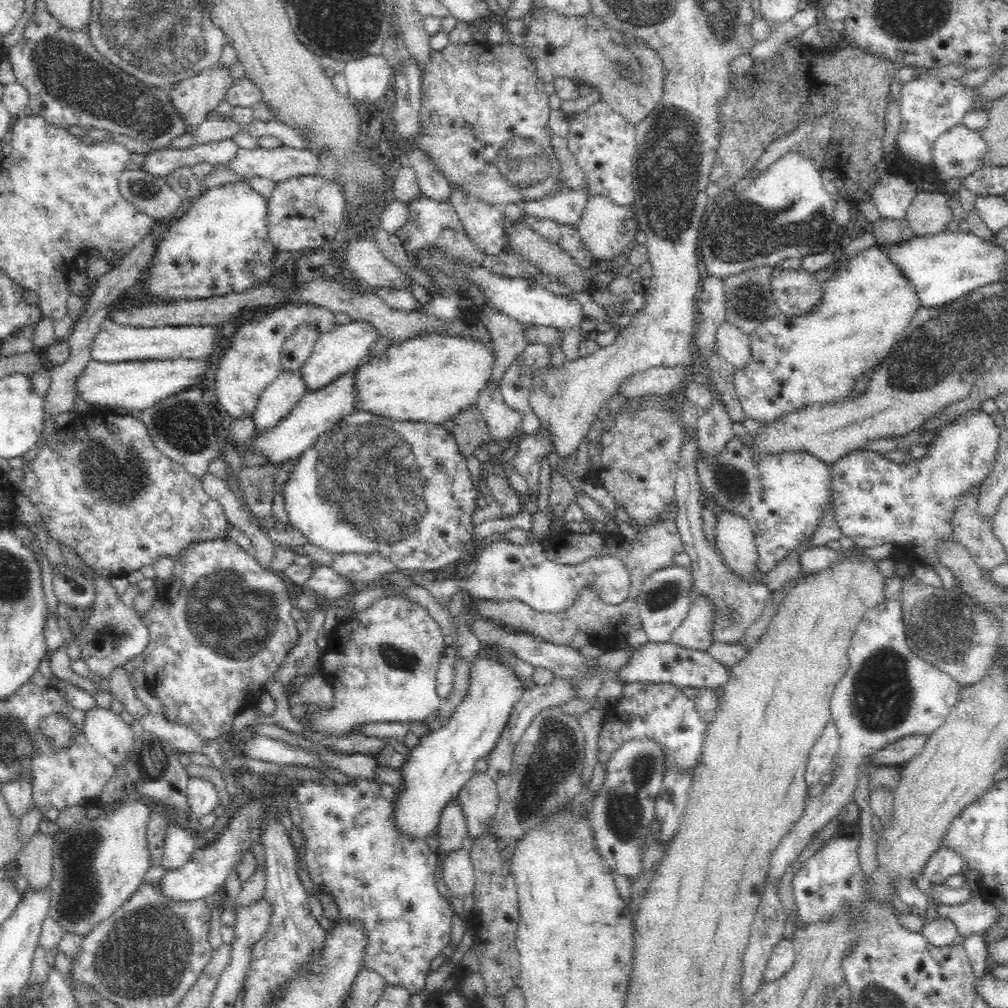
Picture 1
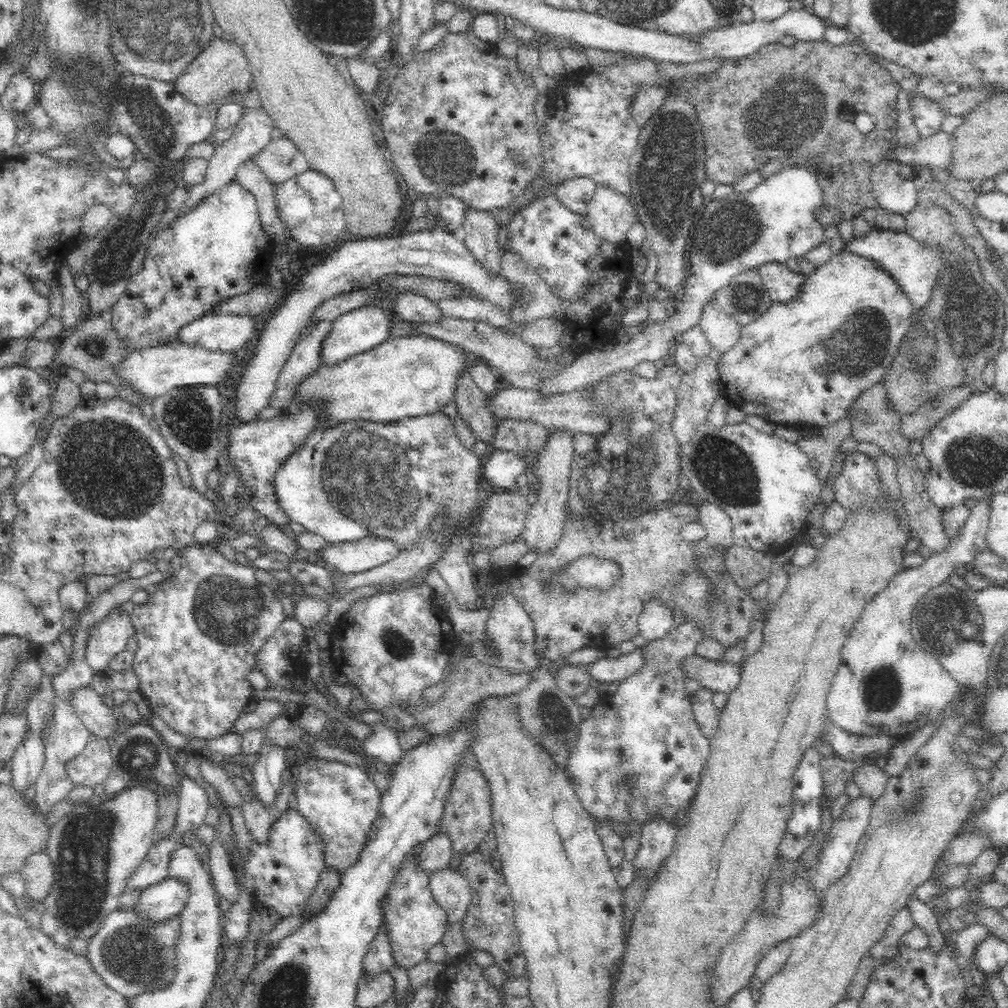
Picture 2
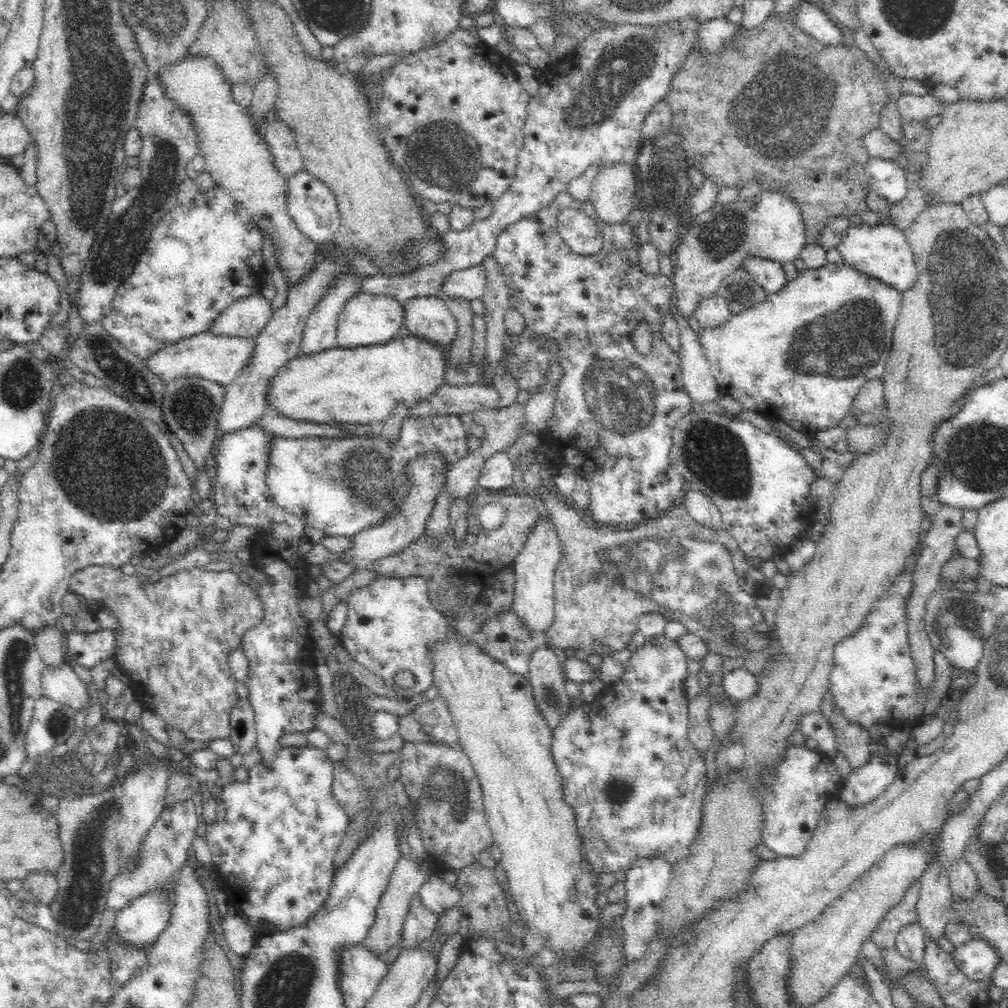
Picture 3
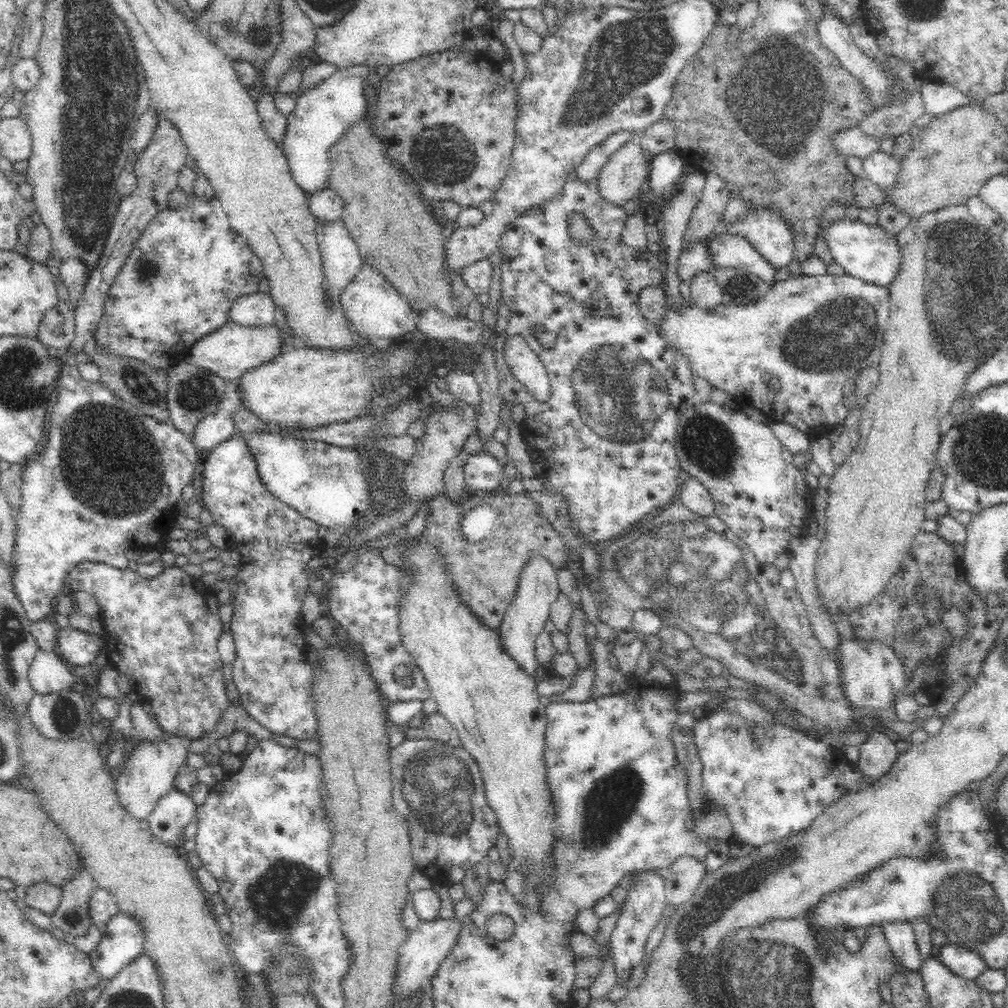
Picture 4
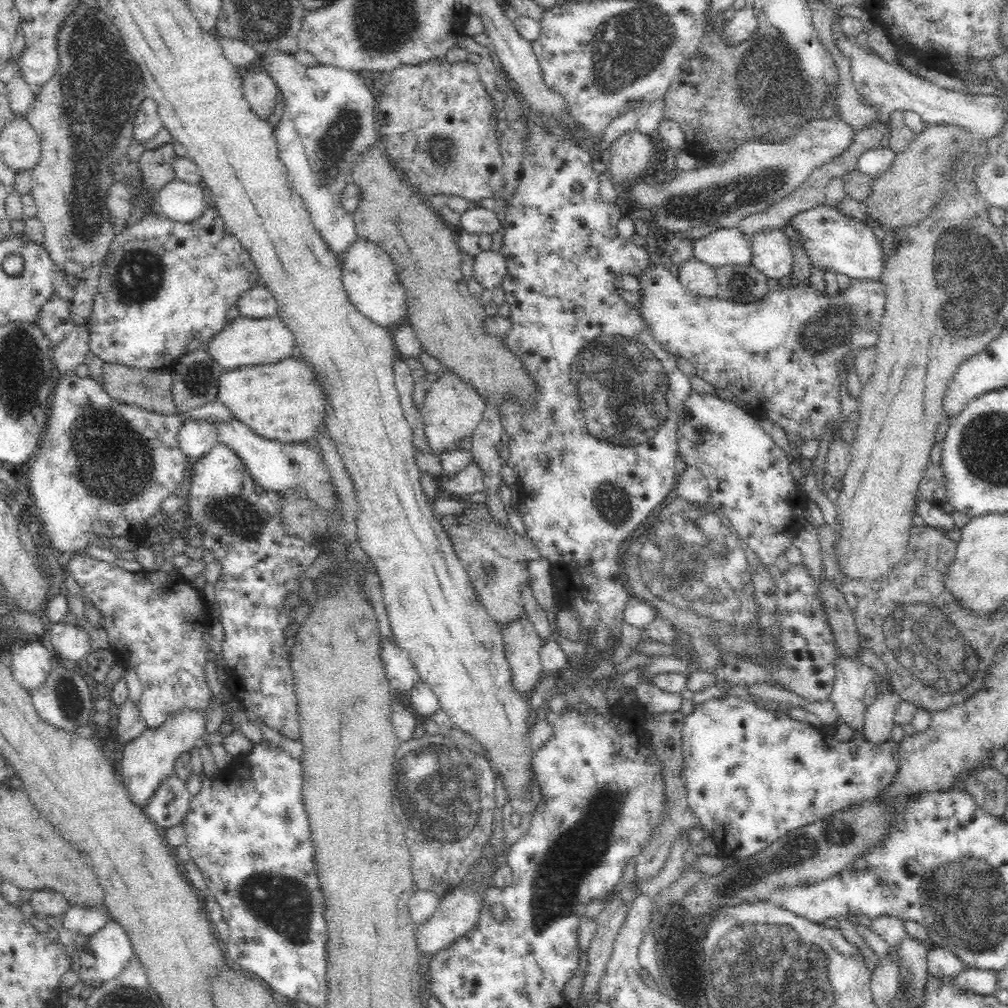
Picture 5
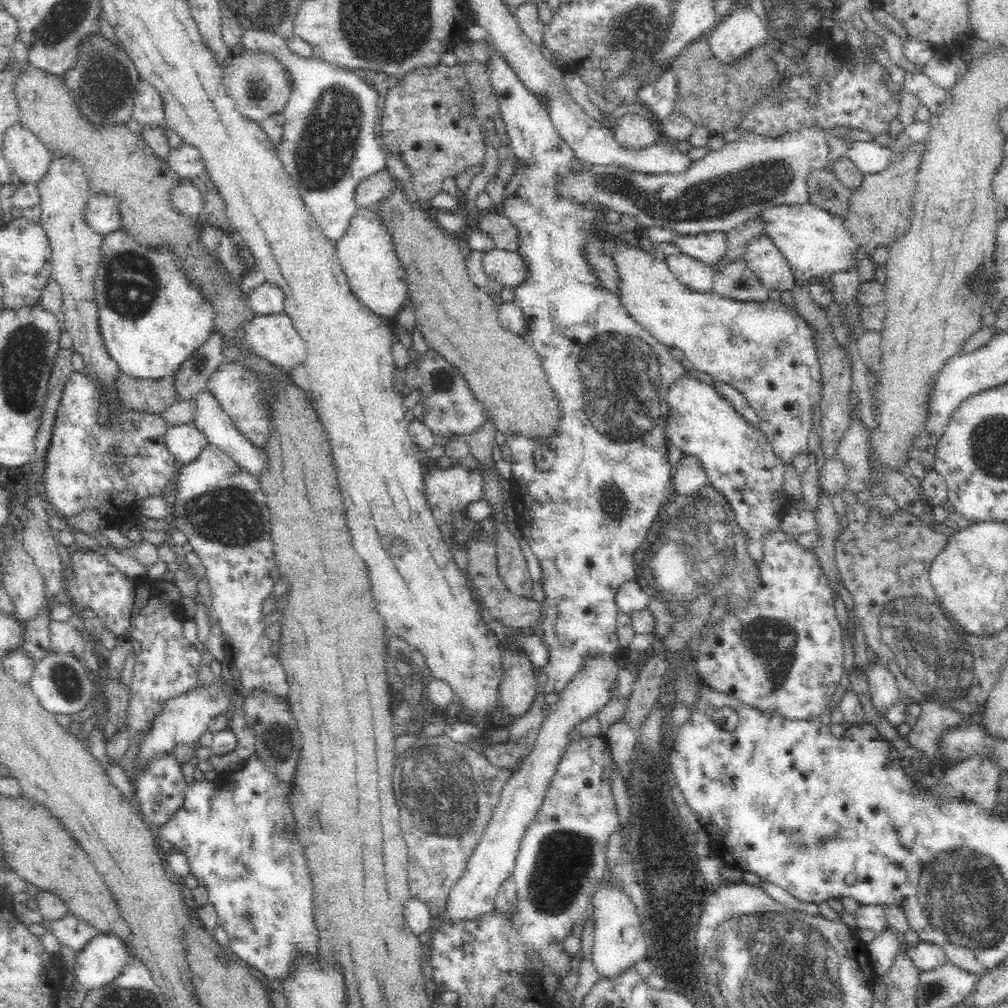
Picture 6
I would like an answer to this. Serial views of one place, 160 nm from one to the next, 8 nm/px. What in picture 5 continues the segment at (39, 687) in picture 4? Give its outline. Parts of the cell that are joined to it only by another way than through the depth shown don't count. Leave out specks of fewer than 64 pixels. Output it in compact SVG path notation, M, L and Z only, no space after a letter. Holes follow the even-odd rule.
M30 639L29 643L20 648L9 649L5 659L14 680L27 691L38 688L44 682L50 667L58 662L56 654L50 653L35 639Z

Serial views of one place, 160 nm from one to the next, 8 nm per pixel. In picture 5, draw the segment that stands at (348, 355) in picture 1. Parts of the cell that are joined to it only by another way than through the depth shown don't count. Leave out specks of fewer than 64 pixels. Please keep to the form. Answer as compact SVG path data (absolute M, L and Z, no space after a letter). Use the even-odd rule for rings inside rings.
M356 237L339 256L342 282L350 301L358 311L380 326L396 326L408 319L406 289L399 276L396 261L370 238Z

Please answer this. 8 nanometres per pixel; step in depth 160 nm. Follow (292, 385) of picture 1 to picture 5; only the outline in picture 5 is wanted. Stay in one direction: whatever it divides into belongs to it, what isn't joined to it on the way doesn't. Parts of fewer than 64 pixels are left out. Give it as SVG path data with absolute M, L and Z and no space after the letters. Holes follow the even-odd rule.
M265 50L258 54L257 62L262 62L264 70L276 81L284 99L282 120L278 128L273 130L279 159L290 175L294 190L302 197L310 211L314 228L330 245L330 249L340 256L357 237L354 213L342 207L342 193L346 186L352 183L354 168L364 163L372 148L379 144L378 125L374 116L377 95L370 91L365 78L359 72L318 63L303 65L296 59L295 53Z

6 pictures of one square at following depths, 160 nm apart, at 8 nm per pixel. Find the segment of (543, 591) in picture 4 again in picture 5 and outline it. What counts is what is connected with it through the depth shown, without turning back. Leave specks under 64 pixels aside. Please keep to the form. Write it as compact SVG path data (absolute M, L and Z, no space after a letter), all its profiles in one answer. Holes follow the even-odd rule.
M527 616L504 626L502 634L511 688L519 696L530 697L538 680L545 675L538 658L542 639Z

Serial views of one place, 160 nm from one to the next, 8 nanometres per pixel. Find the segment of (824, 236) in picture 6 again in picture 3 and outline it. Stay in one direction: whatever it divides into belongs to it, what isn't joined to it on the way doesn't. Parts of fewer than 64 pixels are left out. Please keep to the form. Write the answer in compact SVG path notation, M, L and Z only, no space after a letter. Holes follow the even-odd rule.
M864 222L861 225L848 224L839 238L837 249L843 262L850 268L876 278L896 290L908 290L915 281L916 269L913 252L902 229L898 226L884 222L874 226Z

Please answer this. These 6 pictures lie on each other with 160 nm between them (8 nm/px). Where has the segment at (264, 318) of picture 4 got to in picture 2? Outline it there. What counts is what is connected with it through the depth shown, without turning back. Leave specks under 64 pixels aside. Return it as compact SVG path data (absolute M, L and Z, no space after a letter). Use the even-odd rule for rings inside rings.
M218 311L190 322L176 339L210 350L238 350L256 336L256 325L261 320L256 315Z

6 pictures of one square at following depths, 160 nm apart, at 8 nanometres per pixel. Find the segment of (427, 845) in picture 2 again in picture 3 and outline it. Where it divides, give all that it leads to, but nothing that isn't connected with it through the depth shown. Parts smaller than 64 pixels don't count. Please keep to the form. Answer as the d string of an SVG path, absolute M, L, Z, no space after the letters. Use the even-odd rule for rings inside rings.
M400 857L382 893L380 904L376 908L376 917L367 937L362 940L363 945L376 953L376 956L386 952L401 939L402 928L408 915L411 898L417 894L420 886L424 884L430 875L421 871L421 866L410 858Z

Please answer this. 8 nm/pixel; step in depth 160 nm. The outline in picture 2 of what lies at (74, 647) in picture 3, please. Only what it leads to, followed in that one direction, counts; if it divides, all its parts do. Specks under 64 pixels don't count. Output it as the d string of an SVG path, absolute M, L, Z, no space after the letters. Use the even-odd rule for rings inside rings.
M116 608L90 630L88 637L83 657L94 672L107 668L112 658L127 650L128 641L135 638L128 613Z

